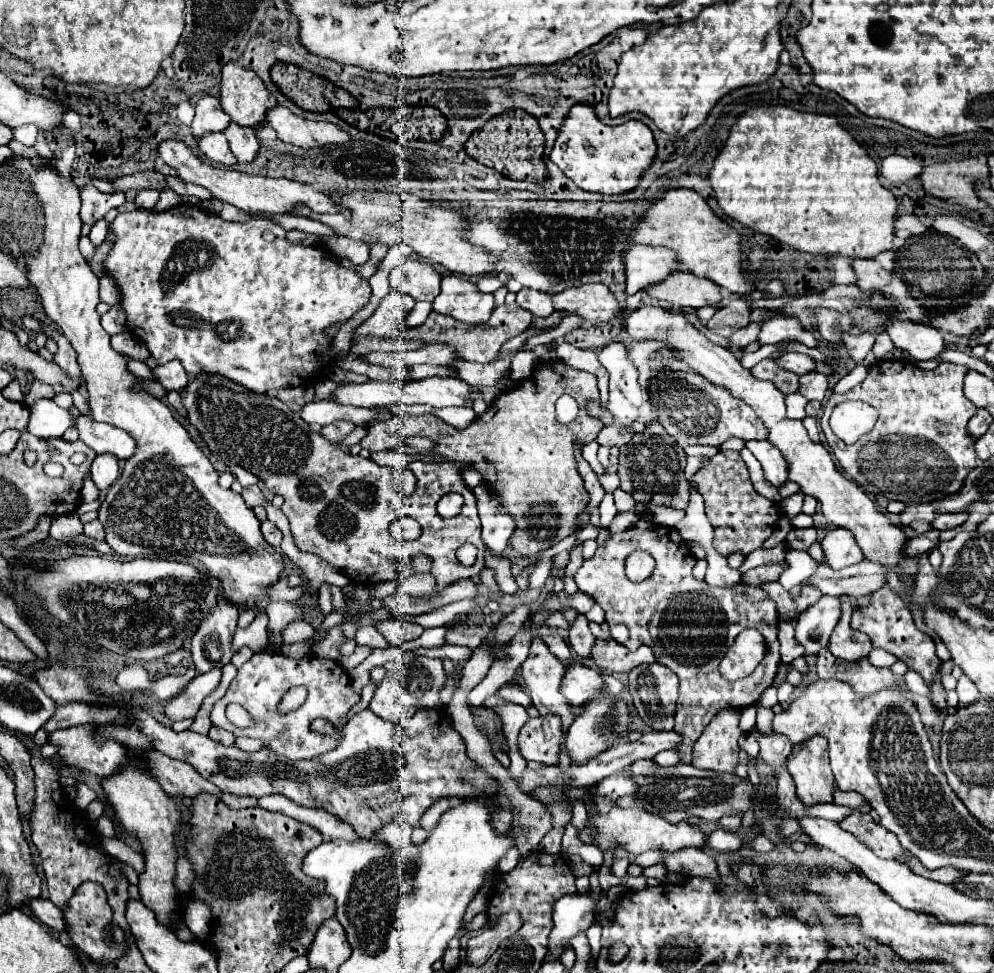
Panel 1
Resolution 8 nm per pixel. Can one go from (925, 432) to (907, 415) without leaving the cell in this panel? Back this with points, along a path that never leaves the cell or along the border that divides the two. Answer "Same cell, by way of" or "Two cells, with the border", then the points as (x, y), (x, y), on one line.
Same cell, by way of (917, 421)

